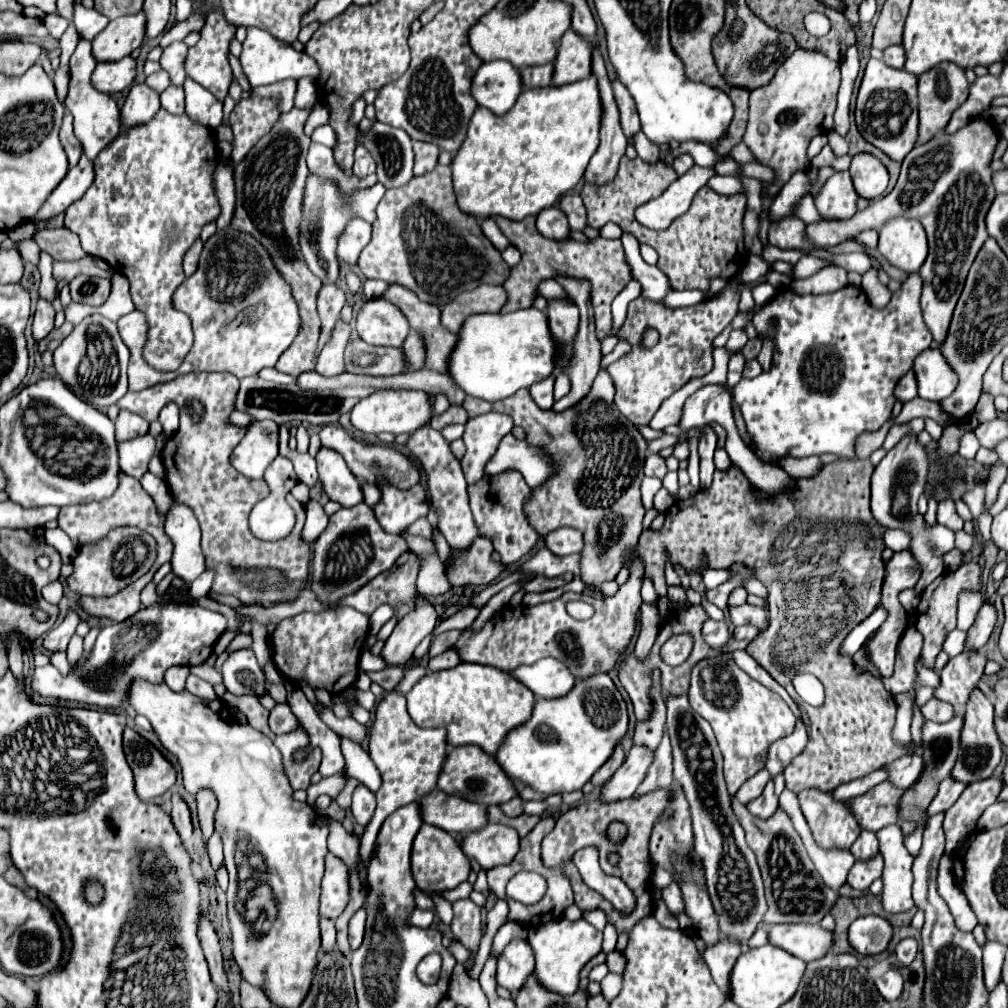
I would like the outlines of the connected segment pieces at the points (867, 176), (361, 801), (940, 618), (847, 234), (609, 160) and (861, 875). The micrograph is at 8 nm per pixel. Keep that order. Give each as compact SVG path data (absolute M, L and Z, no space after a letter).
M870 153L854 155L852 165L850 165L850 175L852 175L854 189L856 189L858 197L876 199L876 197L880 197L886 191L888 171Z
M358 785L352 795L352 815L360 827L366 827L374 815L376 797L364 785Z
M964 563L962 571L950 571L942 575L934 585L930 585L920 599L918 605L918 631L924 635L924 647L922 647L922 665L928 669L934 669L936 655L942 651L942 643L946 635L956 627L956 607L958 607L958 595L962 591L982 591L980 583L980 565L978 563Z
M976 117L960 131L946 135L938 133L924 145L916 145L904 159L900 179L892 193L876 199L868 209L856 213L846 221L820 221L808 225L808 239L826 247L838 245L864 229L880 229L884 221L892 217L912 217L918 219L926 233L930 255L920 267L924 279L922 291L922 313L924 321L934 335L938 345L944 343L956 301L964 289L968 269L984 245L986 233L986 213L996 197L992 185L992 157L998 145L998 129L992 121Z
M594 43L594 51L592 51L592 75L598 81L604 113L602 113L602 121L600 121L600 147L592 155L584 179L590 183L596 183L596 185L604 185L616 175L618 161L624 155L628 139L620 127L620 111L616 107L610 79L606 75L604 59L602 59L596 43Z
M876 853L876 857L870 857L870 859L866 859L866 861L856 861L854 867L850 869L846 881L848 881L848 885L850 885L852 889L864 891L864 889L870 887L870 883L872 883L874 879L878 879L878 877L882 875L882 869L884 869L882 855Z

